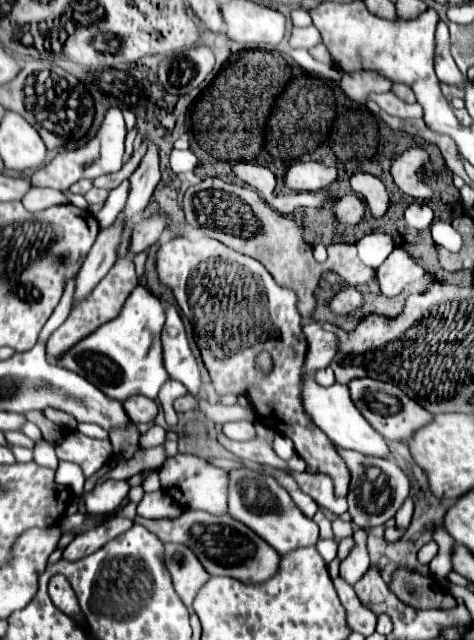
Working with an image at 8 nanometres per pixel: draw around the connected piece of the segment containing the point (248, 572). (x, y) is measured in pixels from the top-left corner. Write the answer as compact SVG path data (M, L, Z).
M183 509L183 513L175 519L145 519L137 515L135 523L149 529L163 543L187 545L211 575L227 575L241 583L261 583L273 577L279 569L281 557L275 553L275 549L271 549L271 545L267 545L257 533L245 525L239 525L239 521L229 515L215 517L205 511Z

